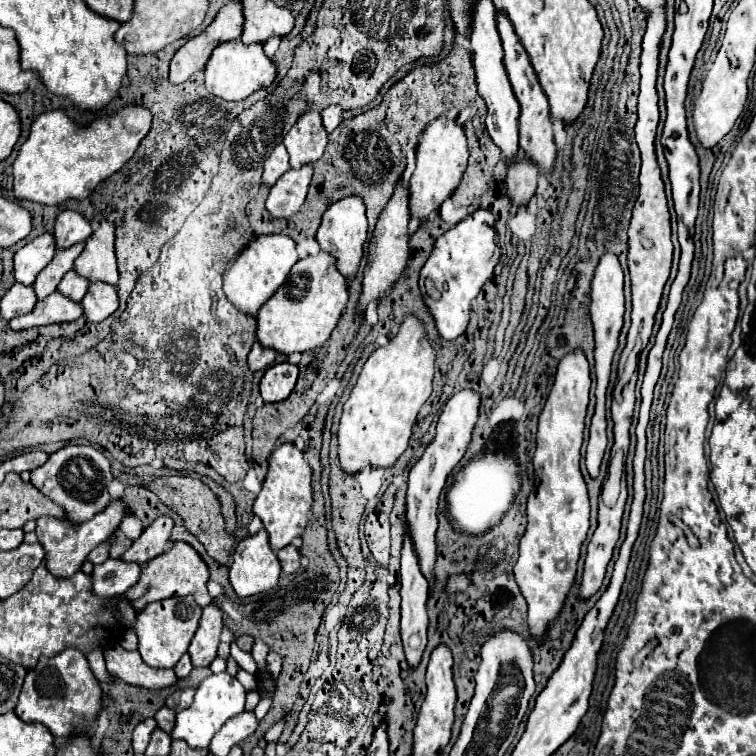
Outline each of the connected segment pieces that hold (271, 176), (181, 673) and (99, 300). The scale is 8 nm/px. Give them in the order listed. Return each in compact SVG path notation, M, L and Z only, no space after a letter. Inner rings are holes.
M278 144L274 148L274 152L268 156L268 160L264 162L264 174L262 174L262 184L266 184L268 188L276 184L276 180L290 170L290 162L288 162L288 152L282 144Z
M184 654L180 660L178 660L178 664L174 666L174 672L176 672L176 676L178 678L186 678L190 672L192 672L192 662L190 662L190 654Z
M90 282L88 292L80 304L84 308L84 316L90 322L102 322L118 308L116 288L106 282Z

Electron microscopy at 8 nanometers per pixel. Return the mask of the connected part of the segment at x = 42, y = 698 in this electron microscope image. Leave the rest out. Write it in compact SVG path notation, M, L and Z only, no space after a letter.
M66 648L52 658L40 658L36 668L28 670L14 712L24 722L44 724L54 736L72 736L76 722L96 722L102 712L102 688L86 656L74 648Z

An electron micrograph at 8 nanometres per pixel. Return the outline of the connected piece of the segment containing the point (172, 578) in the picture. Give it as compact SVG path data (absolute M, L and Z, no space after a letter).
M176 542L168 552L152 558L152 562L146 562L142 568L142 576L138 584L134 584L124 596L128 596L134 602L136 610L142 610L148 602L164 600L170 596L194 596L198 606L208 606L212 602L206 582L210 578L206 562L200 558L200 554L186 542Z

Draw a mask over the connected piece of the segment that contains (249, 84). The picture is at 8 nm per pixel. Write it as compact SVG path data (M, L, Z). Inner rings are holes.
M232 40L232 42L224 42L214 48L214 52L210 54L210 58L206 62L204 74L206 74L206 88L214 96L218 96L222 100L238 102L260 88L268 88L276 78L276 66L264 54L262 44L248 46L248 44L242 44L240 40Z

